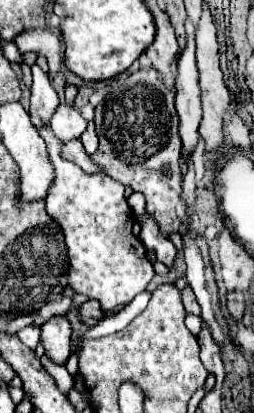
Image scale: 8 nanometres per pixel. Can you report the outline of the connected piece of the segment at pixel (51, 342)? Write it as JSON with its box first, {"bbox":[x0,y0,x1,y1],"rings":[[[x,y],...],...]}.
{"bbox":[44,317,72,363],"rings":[[[52,317],[44,323],[46,357],[54,363],[66,363],[72,349],[72,329],[66,317]]]}

